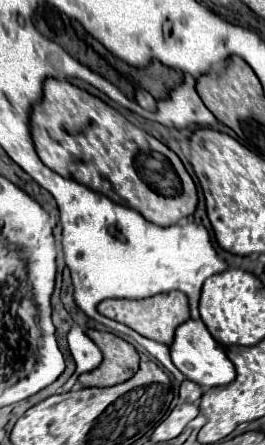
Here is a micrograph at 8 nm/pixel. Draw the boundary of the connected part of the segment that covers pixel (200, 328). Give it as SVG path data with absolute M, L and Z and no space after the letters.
M187 319L183 325L177 327L175 331L175 339L171 343L171 361L175 363L175 367L191 381L195 381L197 385L211 389L211 387L219 387L219 385L227 385L235 379L235 367L229 361L229 357L225 355L225 349L211 337L211 333L207 331L205 323Z

